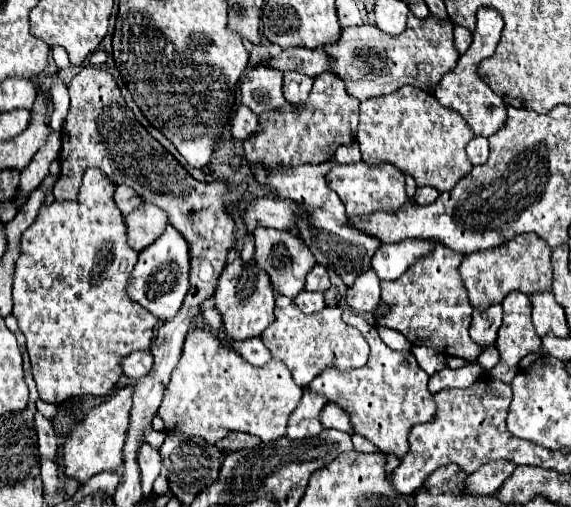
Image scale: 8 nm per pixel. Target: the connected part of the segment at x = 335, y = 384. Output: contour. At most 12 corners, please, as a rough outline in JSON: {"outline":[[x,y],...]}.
{"outline":[[342,320],[370,344],[366,366],[328,368],[308,388],[350,410],[356,434],[402,458],[432,422],[428,374],[376,326]]}

